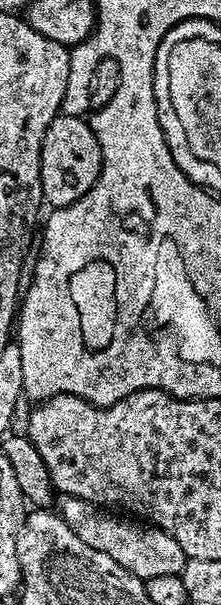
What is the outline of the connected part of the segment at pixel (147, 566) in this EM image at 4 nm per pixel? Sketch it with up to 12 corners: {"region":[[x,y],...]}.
{"region":[[76,496],[57,511],[85,546],[144,582],[187,555],[150,523]]}

